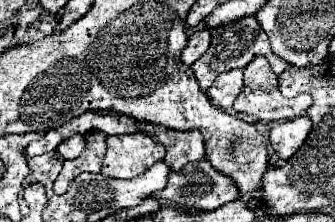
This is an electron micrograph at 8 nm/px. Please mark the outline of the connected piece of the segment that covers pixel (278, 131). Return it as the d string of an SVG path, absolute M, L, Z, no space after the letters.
M299 117L293 121L279 121L271 129L271 145L279 153L281 159L291 159L297 149L305 143L307 135L311 133L311 119L309 117Z

